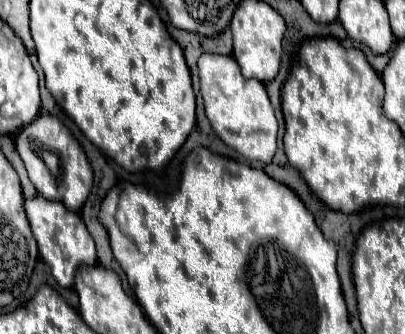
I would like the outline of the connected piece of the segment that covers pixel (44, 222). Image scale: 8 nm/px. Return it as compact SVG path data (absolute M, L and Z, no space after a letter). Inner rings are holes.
M39 195L25 201L25 211L27 211L29 223L31 223L33 235L37 239L37 245L39 245L39 253L41 253L43 261L51 267L53 277L57 279L57 283L61 287L73 287L73 277L75 277L77 267L81 263L87 263L87 265L97 263L93 237L89 235L81 215L69 211L63 203L49 201Z

